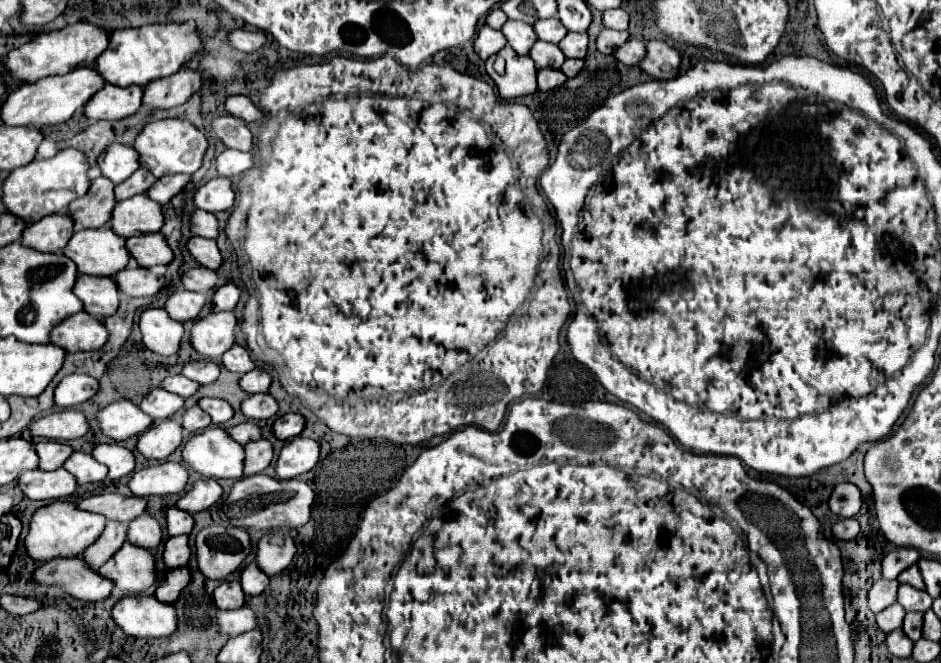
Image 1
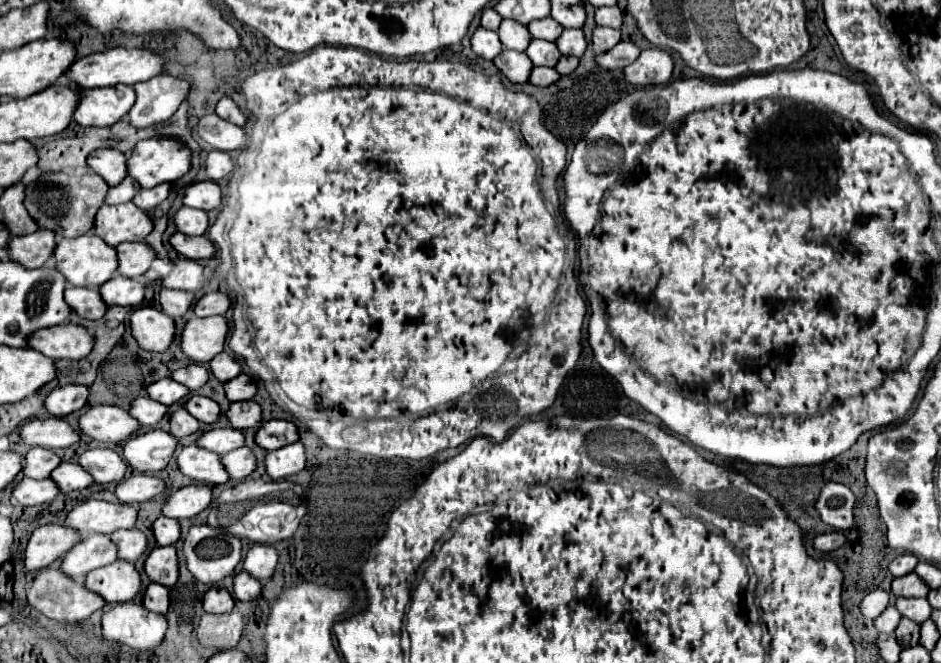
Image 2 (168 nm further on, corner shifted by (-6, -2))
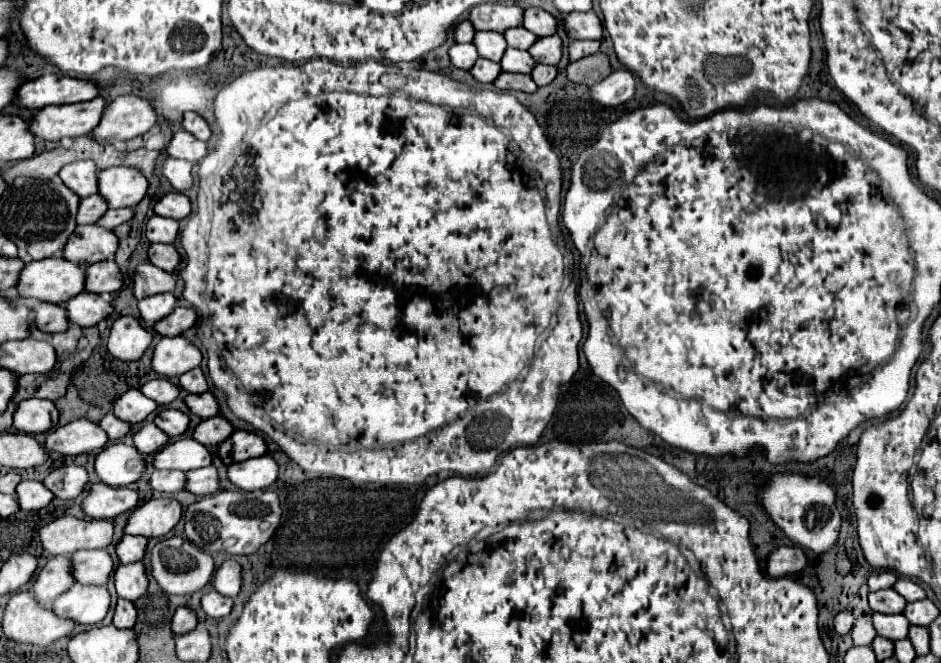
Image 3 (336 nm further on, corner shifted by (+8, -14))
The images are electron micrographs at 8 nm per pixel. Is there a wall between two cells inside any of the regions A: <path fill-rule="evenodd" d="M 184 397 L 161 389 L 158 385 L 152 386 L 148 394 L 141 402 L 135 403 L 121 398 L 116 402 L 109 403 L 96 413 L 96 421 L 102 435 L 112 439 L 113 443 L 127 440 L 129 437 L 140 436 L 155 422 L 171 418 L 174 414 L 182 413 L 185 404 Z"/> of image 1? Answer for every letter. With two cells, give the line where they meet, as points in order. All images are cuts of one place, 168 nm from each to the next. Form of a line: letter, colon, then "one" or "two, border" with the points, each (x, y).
A: two, border (137, 403), (136, 405), (154, 422)

